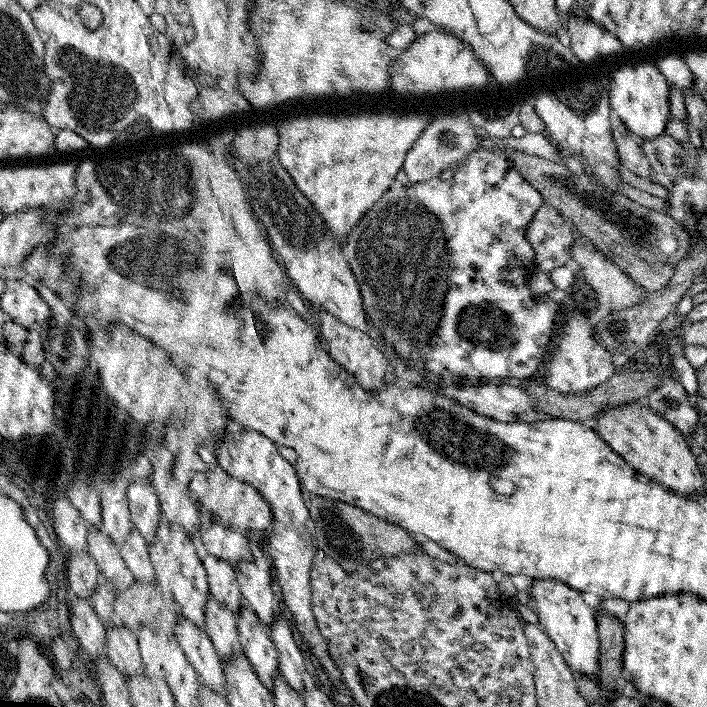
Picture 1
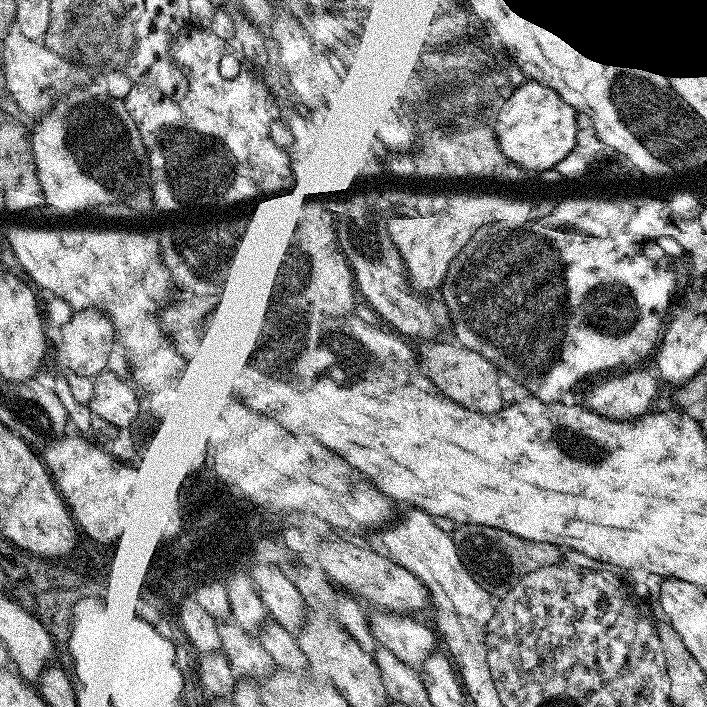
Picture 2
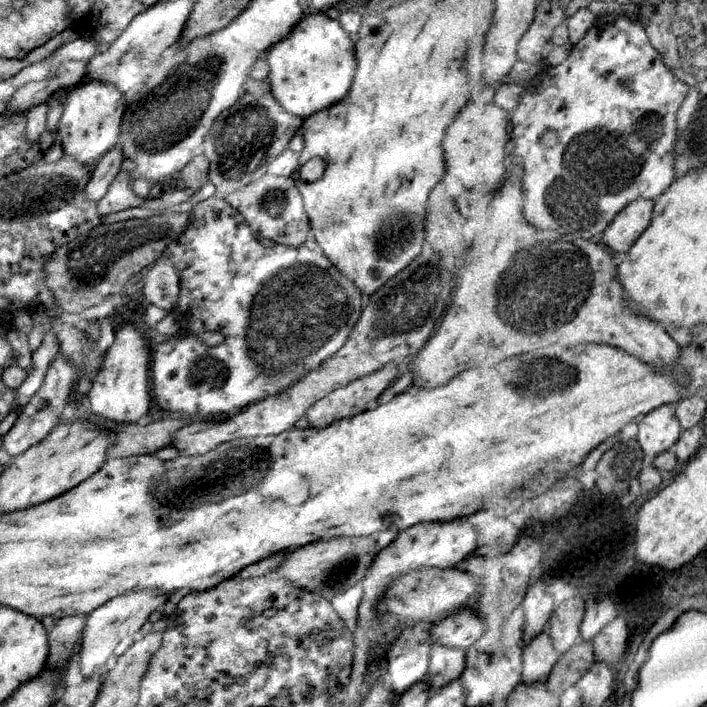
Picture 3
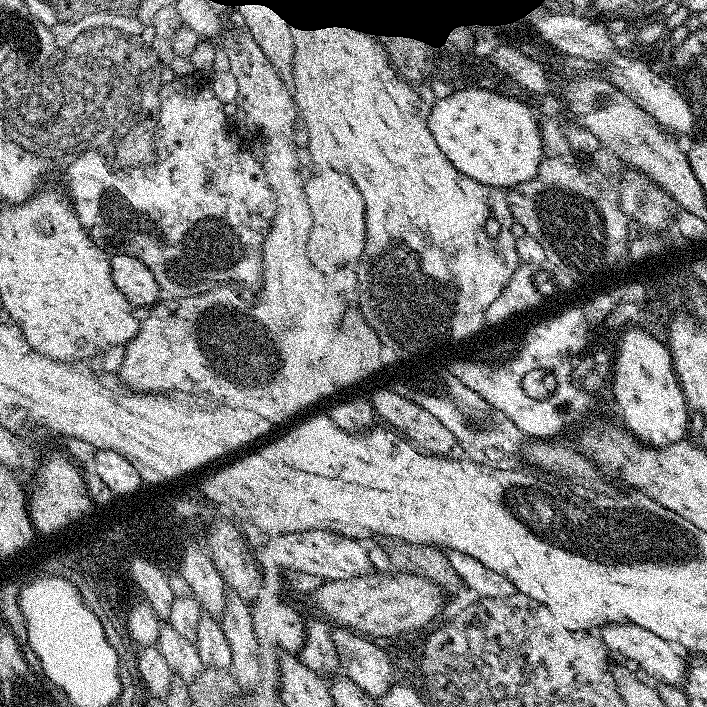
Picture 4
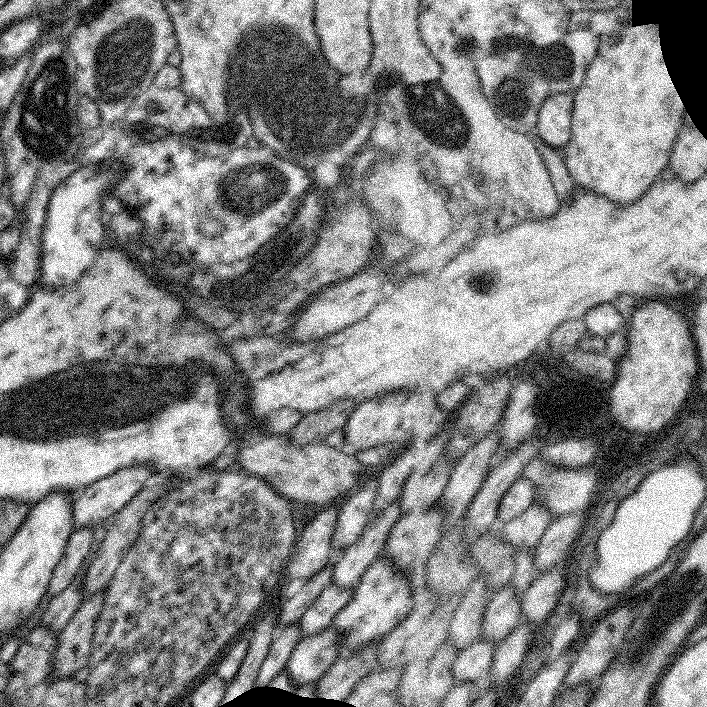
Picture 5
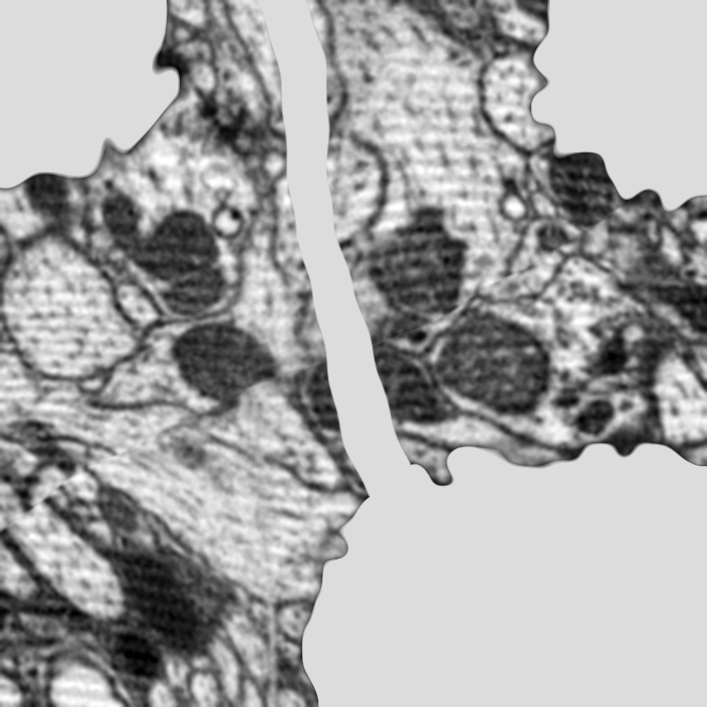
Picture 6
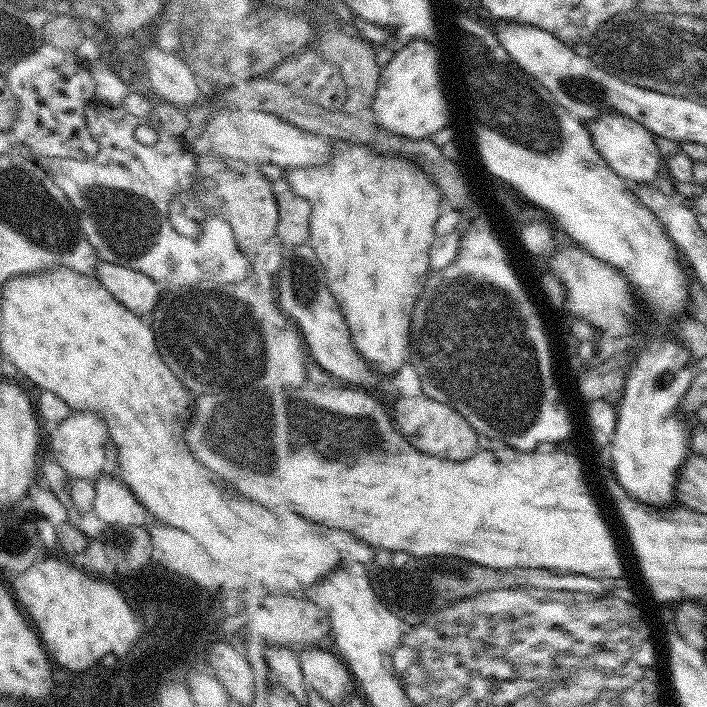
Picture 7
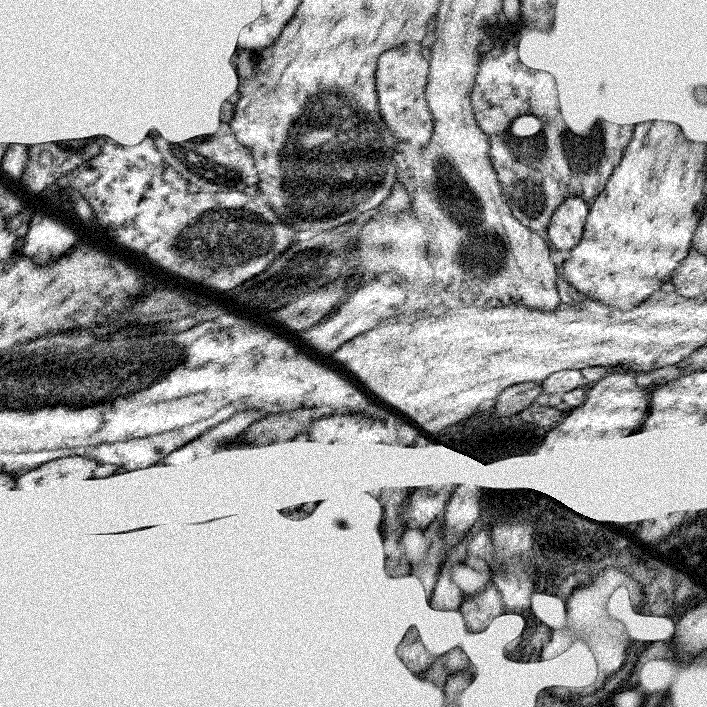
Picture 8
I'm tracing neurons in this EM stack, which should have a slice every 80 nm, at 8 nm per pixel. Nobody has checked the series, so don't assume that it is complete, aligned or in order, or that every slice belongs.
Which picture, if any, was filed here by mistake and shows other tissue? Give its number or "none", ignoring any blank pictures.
none

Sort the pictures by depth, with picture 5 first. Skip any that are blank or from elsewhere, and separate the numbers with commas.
5, 8, 4, 6, 3, 1, 2, 7

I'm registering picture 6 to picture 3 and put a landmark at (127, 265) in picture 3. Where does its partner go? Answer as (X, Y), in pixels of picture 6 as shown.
(669, 316)

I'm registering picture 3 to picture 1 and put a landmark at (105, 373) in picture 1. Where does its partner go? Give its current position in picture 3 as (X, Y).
(577, 496)

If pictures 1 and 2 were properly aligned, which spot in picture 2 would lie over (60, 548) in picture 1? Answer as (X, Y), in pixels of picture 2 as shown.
(184, 640)

